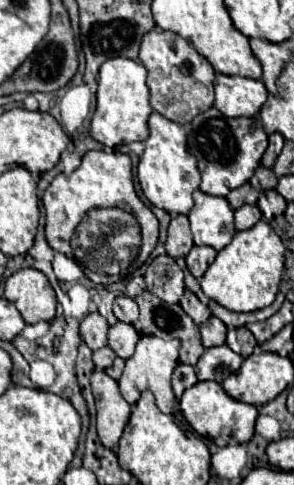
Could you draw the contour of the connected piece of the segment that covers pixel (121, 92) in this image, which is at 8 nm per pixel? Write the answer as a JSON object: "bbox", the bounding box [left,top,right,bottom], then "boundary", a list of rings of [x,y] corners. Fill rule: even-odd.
{"bbox":[91,57,151,147],"boundary":[[[111,57],[99,69],[97,109],[91,119],[91,137],[107,147],[129,145],[133,141],[145,141],[149,135],[147,119],[151,115],[149,87],[145,83],[147,69],[127,57]]]}

